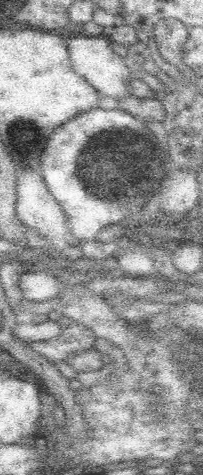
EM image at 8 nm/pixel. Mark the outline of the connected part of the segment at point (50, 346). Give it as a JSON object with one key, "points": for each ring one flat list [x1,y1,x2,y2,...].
{"points":[[59,318,57,322,61,326,61,334,57,338,31,342,31,348,37,354,45,356,49,362,65,362,67,358,71,358,71,354,85,352,95,346,97,334,91,328,75,324,71,318]]}

